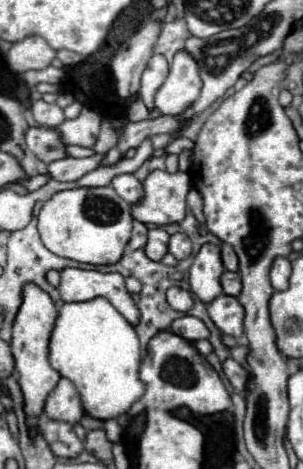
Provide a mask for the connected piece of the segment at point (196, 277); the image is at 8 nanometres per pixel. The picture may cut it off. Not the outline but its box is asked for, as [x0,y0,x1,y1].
[191,243,225,305]

